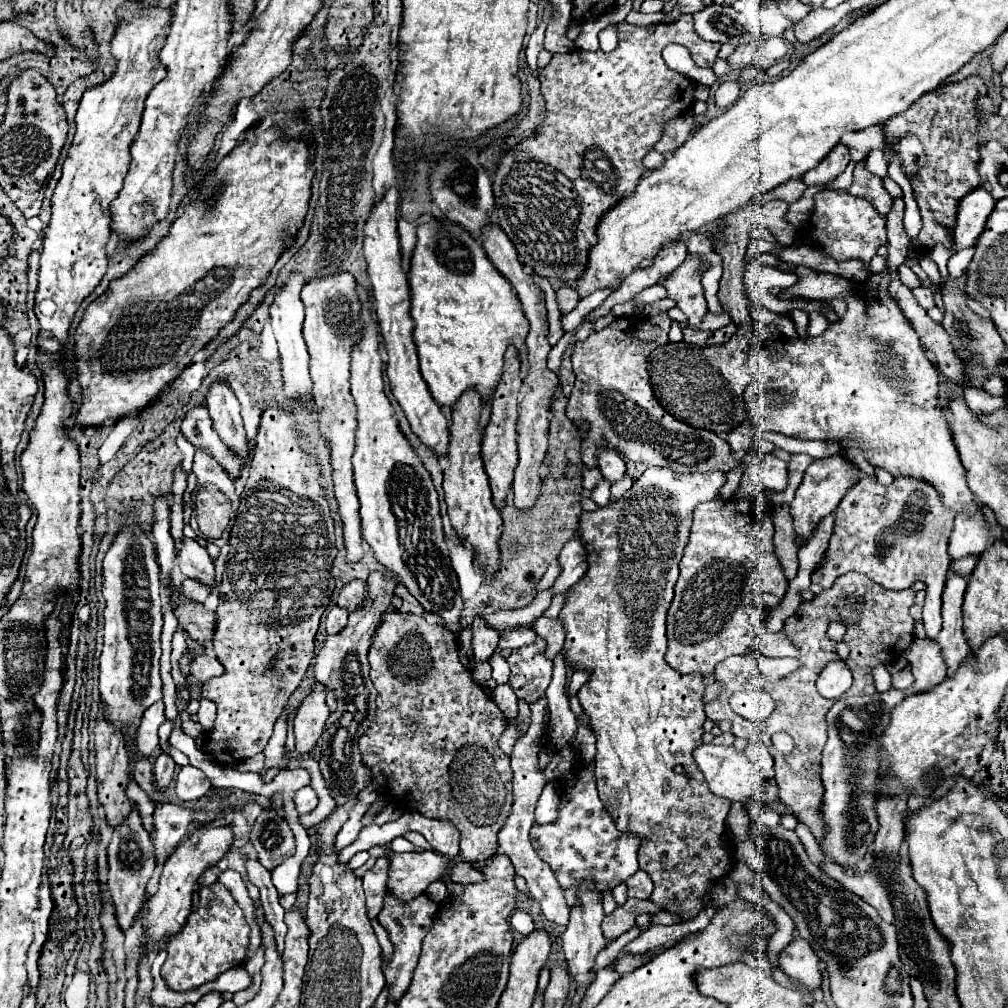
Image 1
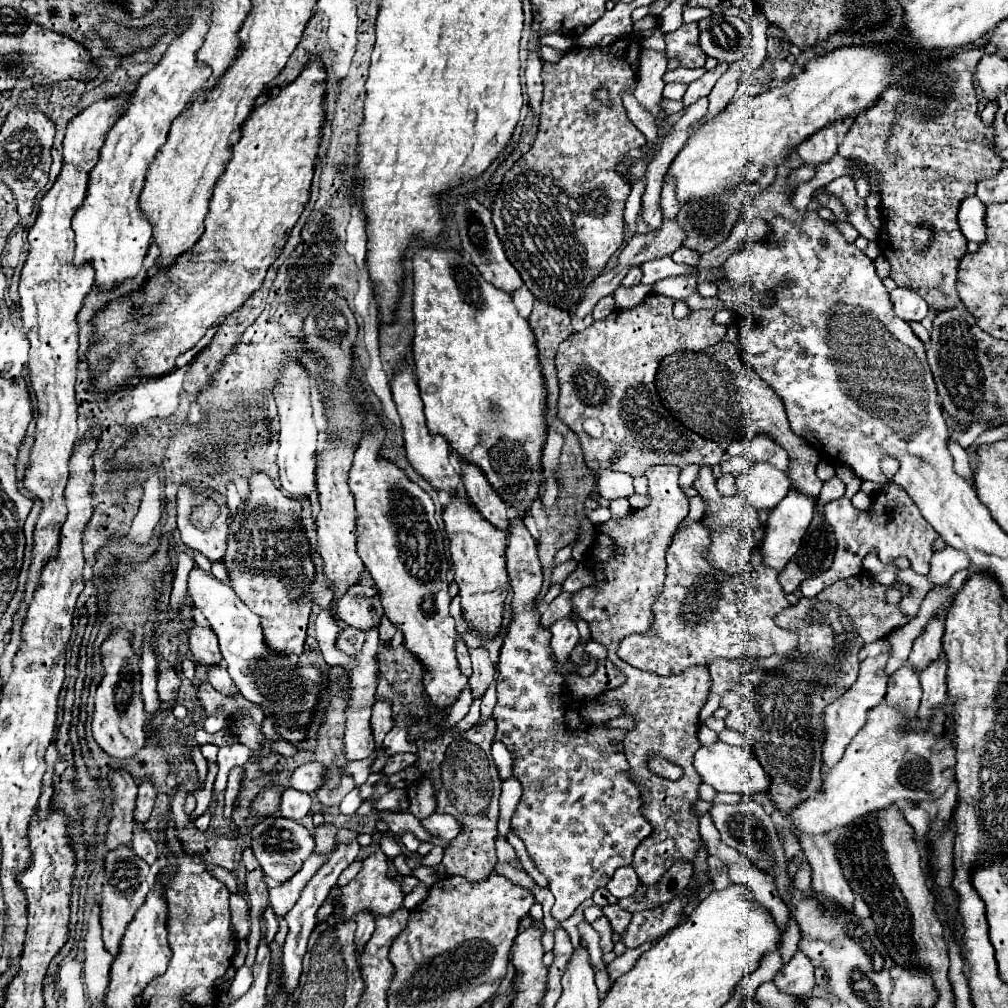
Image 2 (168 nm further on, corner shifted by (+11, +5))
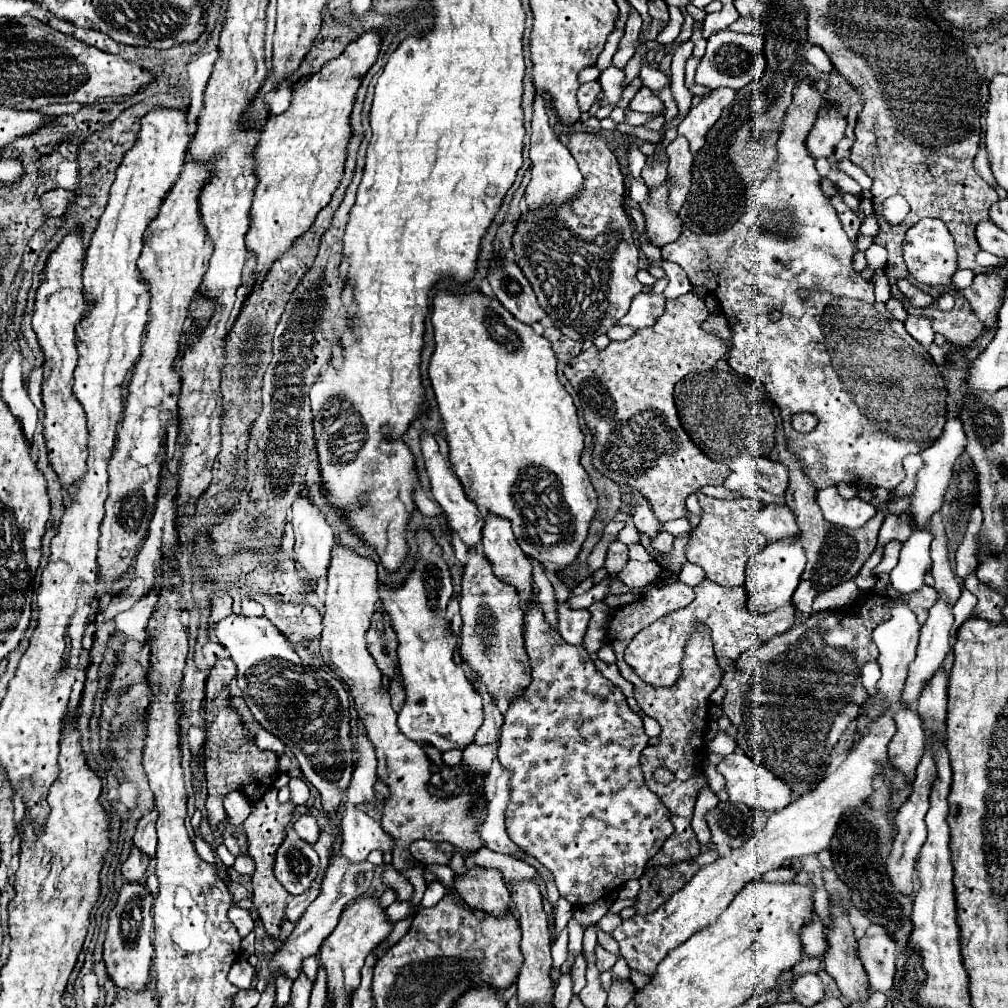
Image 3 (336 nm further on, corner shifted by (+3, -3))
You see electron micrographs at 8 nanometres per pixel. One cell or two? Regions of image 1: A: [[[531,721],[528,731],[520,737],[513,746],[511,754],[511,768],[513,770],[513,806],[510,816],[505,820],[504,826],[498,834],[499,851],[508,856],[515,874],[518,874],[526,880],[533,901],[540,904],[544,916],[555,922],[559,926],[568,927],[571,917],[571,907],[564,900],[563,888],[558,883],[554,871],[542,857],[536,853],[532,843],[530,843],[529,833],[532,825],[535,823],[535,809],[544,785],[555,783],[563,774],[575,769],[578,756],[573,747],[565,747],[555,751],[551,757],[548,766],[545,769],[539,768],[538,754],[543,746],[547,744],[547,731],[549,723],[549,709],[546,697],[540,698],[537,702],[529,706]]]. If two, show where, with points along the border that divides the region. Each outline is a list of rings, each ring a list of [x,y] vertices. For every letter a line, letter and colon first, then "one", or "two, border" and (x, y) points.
A: one

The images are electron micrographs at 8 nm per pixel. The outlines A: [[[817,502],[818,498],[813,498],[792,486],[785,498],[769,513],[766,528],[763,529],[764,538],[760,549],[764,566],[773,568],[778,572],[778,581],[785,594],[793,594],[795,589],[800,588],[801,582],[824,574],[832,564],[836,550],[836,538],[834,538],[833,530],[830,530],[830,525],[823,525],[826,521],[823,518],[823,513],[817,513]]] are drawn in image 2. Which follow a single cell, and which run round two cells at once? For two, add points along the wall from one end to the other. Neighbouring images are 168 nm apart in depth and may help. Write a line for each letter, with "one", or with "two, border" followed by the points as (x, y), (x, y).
A: two, border (816, 512), (798, 548), (778, 572)

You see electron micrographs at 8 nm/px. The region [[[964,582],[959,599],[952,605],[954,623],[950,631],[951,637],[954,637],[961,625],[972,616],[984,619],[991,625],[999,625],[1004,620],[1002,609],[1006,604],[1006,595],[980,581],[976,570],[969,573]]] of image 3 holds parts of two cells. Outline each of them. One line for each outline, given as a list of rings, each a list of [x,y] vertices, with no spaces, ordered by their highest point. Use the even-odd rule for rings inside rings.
[[[976,570],[969,573],[964,582],[964,589],[971,591],[978,599],[972,616],[977,619],[984,619],[991,625],[1001,624],[1004,620],[1002,609],[1006,604],[1006,595],[993,590],[992,587],[985,585],[985,582],[980,581]]]
[[[962,589],[961,595],[955,604],[952,605],[952,613],[954,614],[954,623],[951,627],[951,637],[956,635],[956,631],[963,625],[963,623],[970,619],[973,615],[973,609],[977,604],[978,599],[967,589]]]

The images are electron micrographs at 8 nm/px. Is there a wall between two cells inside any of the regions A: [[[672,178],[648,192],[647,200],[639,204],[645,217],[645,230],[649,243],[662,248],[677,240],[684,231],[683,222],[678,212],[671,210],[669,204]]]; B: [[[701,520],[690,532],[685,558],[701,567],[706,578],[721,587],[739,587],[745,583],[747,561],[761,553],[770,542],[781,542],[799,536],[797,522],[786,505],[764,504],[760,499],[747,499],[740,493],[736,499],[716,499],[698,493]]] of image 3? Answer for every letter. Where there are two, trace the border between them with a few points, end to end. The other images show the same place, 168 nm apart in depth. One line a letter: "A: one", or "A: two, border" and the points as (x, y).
A: one
B: two, border (766, 504), (754, 517), (753, 525), (769, 542)

